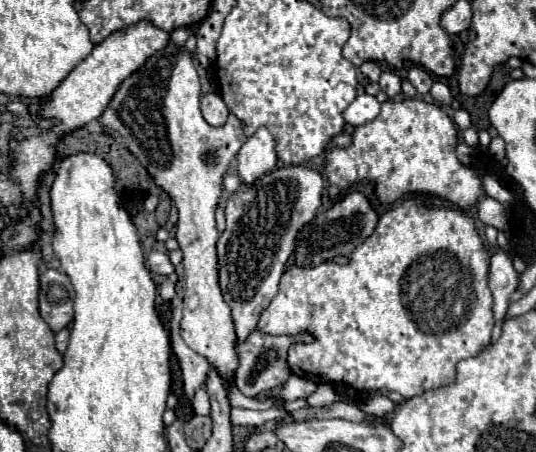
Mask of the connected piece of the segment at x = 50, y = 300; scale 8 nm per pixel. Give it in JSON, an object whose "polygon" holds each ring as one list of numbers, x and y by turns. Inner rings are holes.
{"polygon":[[47,269,41,273,39,287,39,313,53,333,65,329,73,321,73,297,75,291,65,273]]}

